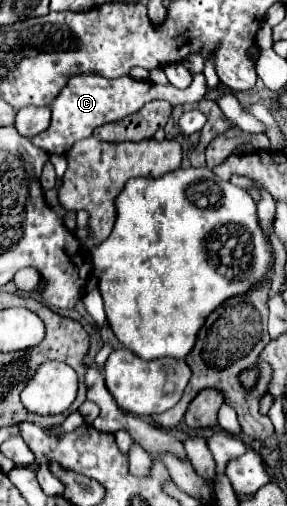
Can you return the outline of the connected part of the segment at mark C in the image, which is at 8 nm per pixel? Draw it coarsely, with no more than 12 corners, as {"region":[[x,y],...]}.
{"region":[[74,75],[52,101],[50,127],[32,143],[66,151],[100,125],[154,99],[196,103],[206,77],[188,89]]}

